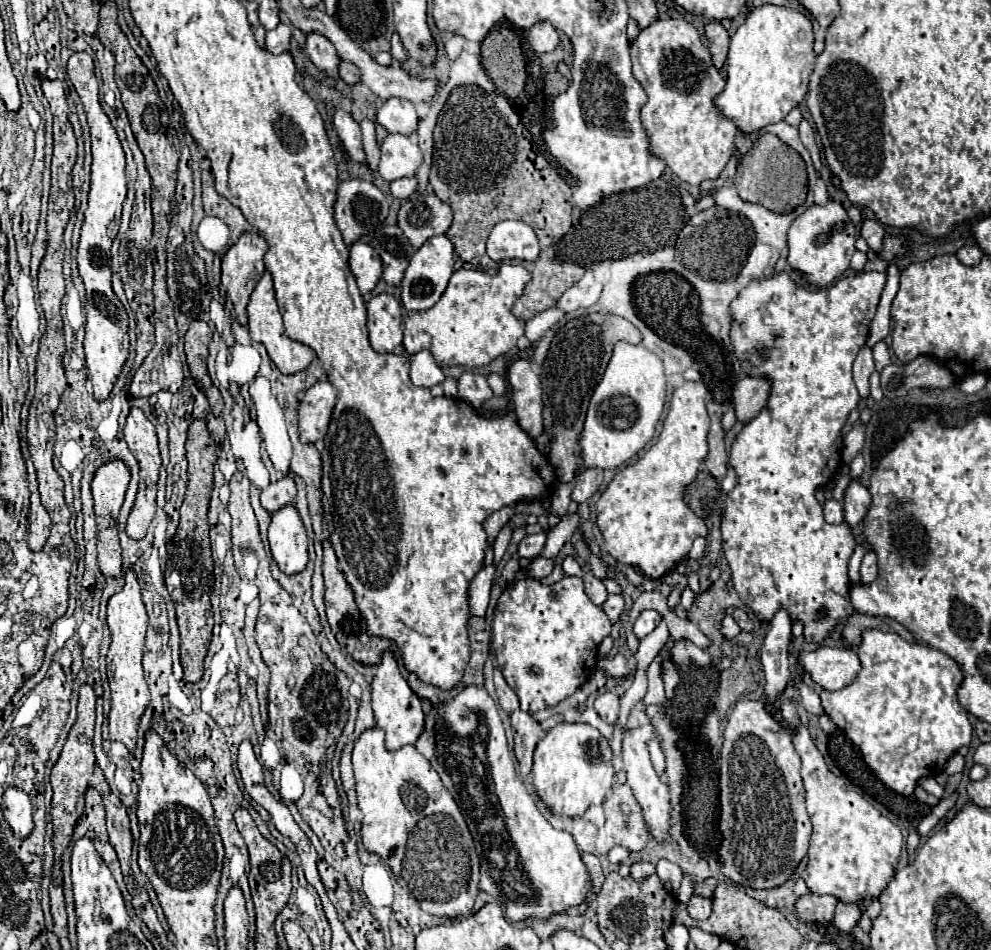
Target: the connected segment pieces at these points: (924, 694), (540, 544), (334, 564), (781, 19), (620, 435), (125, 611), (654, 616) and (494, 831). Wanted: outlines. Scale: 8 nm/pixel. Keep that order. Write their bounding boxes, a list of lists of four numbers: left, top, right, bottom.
[[822,629,972,795],[518,531,546,559],[322,541,396,665],[716,5,814,133],[580,341,666,469],[108,571,150,751],[634,613,660,639],[416,685,592,923]]

